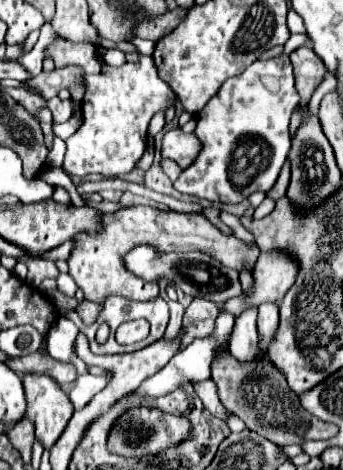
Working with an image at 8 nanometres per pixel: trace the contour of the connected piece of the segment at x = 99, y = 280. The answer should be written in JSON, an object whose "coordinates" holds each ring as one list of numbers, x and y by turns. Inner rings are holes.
{"coordinates":[[133,206,133,208,121,208,113,214,105,214,101,218,101,230,95,234,79,232,79,236,73,238,73,250,67,260,69,274,75,276,77,286,83,290,85,298,91,302,103,302,107,296,127,296,131,300,149,300,159,296,159,283,147,282,135,274,131,274,125,266,125,254,139,246,147,244,153,248,159,248,159,252,203,252,219,260,227,268,243,268,255,266,259,248,247,246,235,236,221,234,205,216,201,214,179,214,171,210,157,210,153,206]]}

